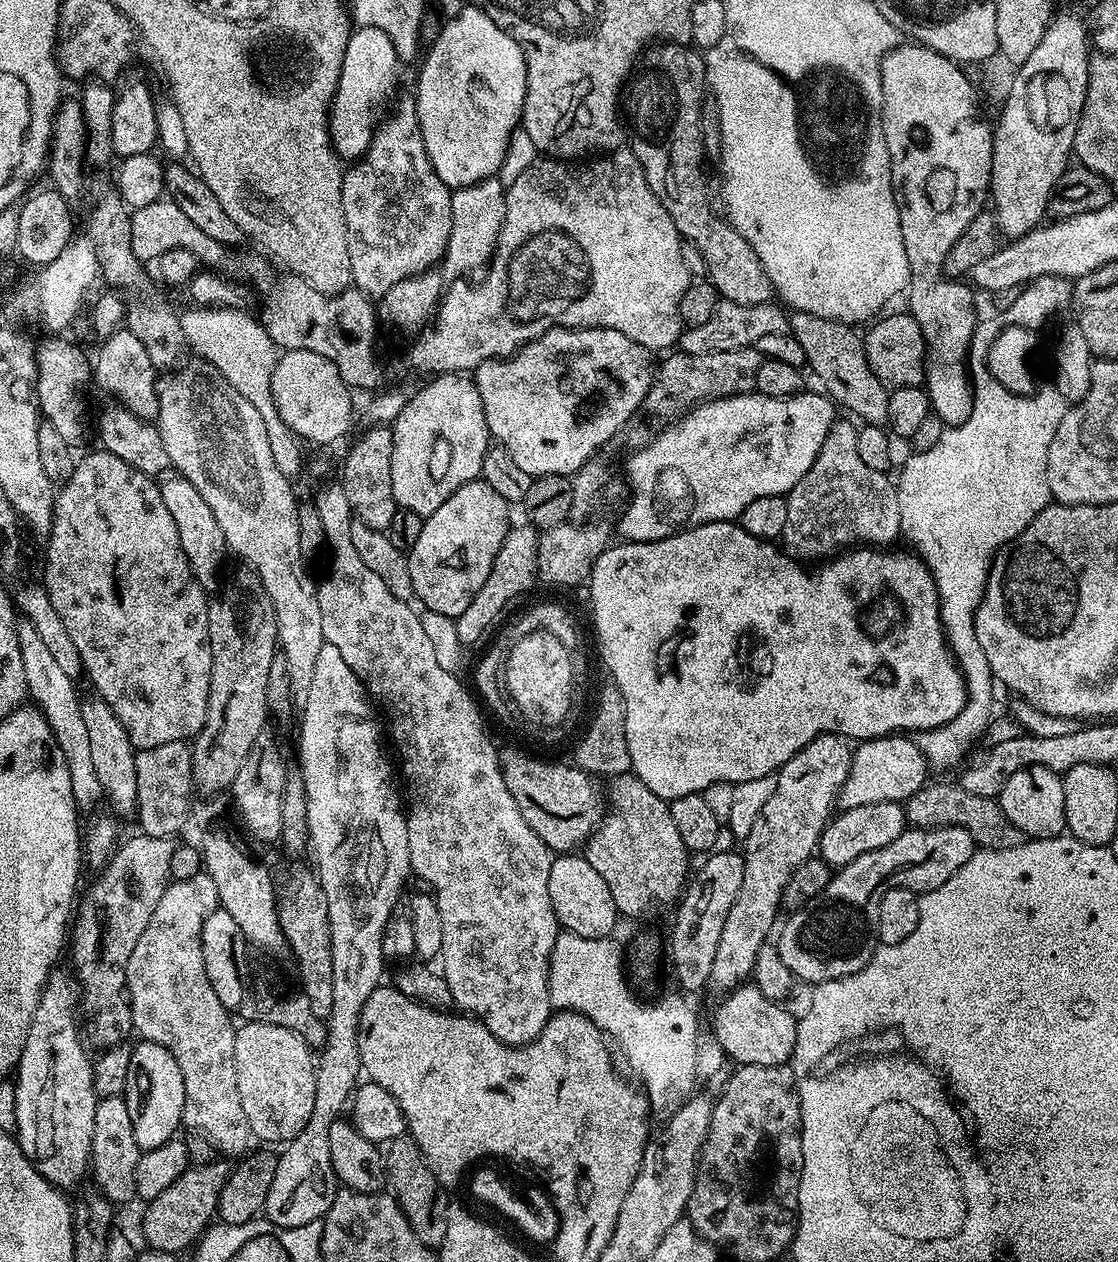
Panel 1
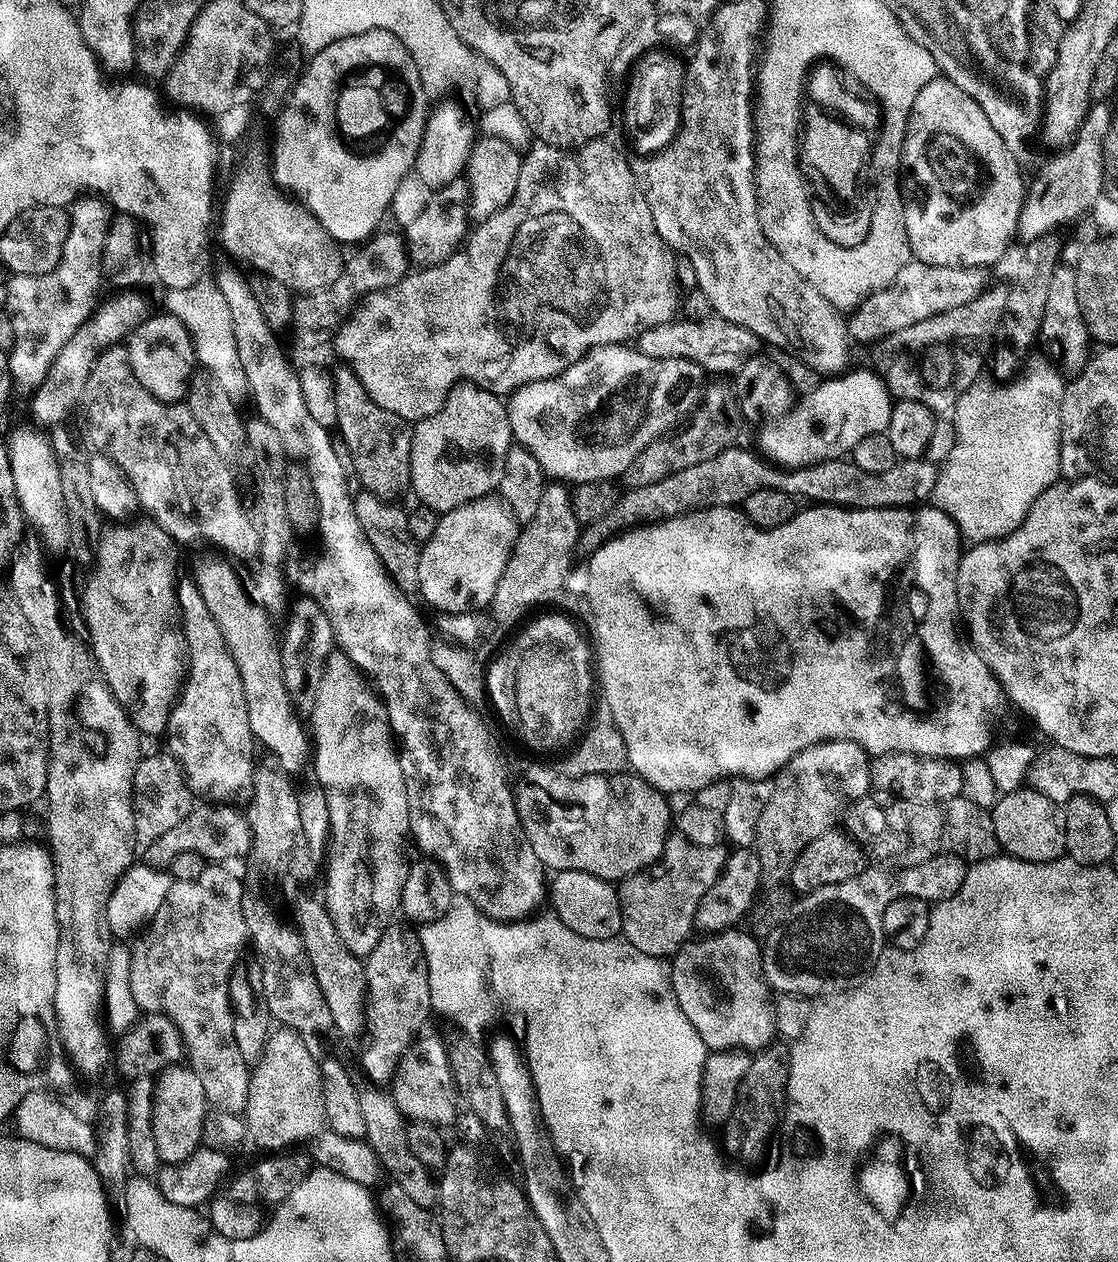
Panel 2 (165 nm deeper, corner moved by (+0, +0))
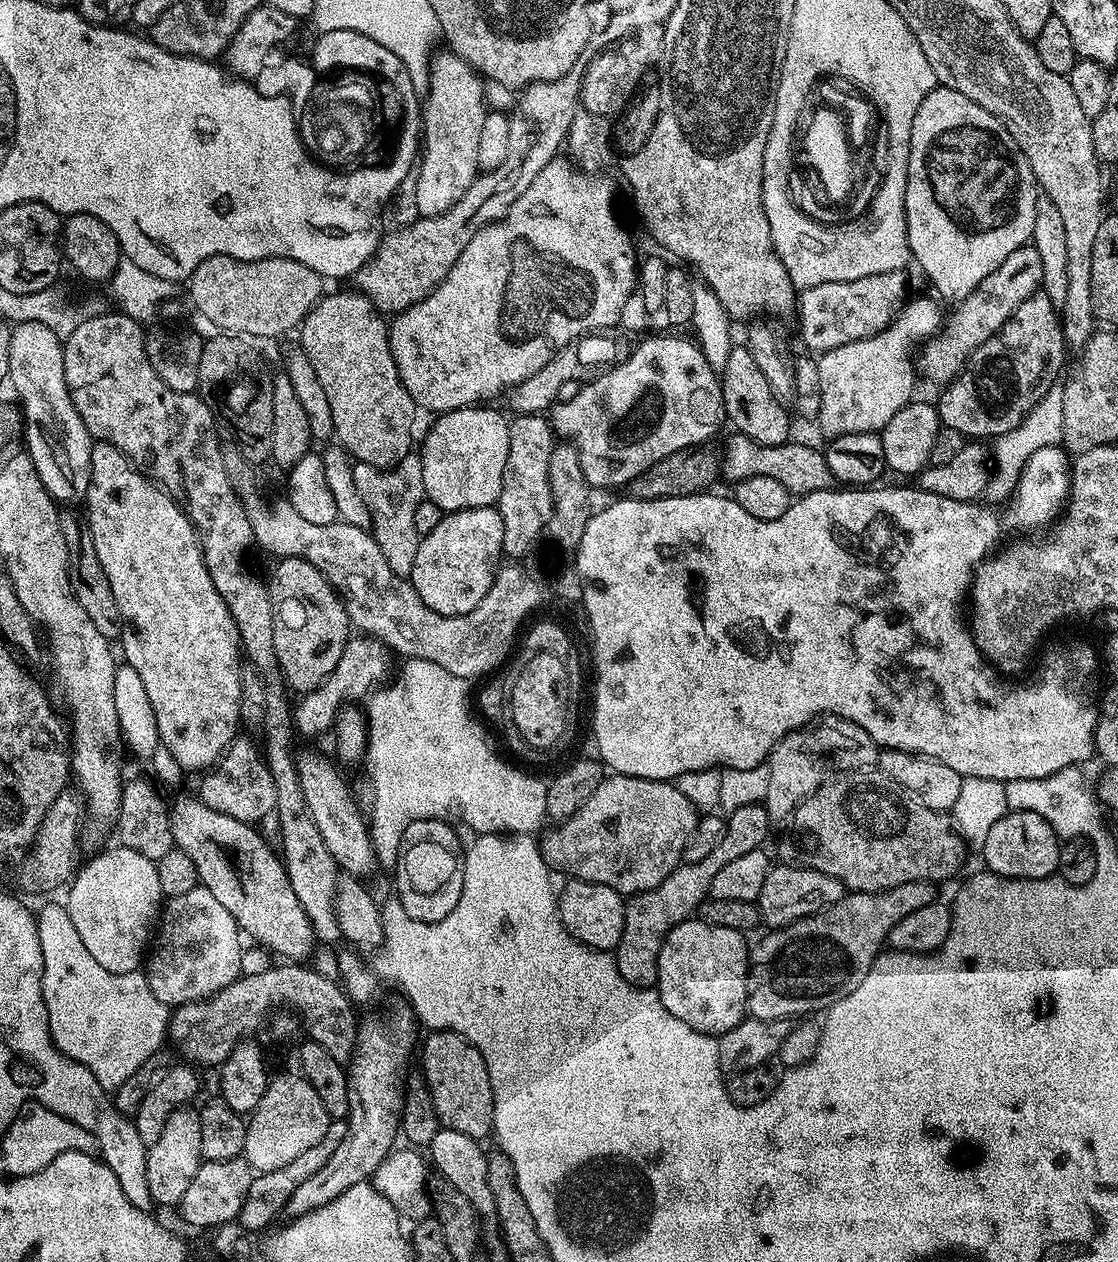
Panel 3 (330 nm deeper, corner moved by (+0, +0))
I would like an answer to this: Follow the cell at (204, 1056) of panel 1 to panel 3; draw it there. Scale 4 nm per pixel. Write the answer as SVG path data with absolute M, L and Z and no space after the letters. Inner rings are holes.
M197 886L186 894L171 897L162 908L162 923L154 944L156 953L152 952L146 960L146 975L154 998L169 1006L194 1004L233 984L240 979L240 967L244 964L240 940L242 933L236 920L210 890Z

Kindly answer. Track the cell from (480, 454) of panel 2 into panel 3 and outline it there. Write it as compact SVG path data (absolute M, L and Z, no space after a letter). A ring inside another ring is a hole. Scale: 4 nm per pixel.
M490 406L460 408L437 415L433 420L436 421L424 440L424 452L419 453L425 497L433 500L444 514L499 505L506 458L510 454L509 421L504 421L503 416L490 409Z

